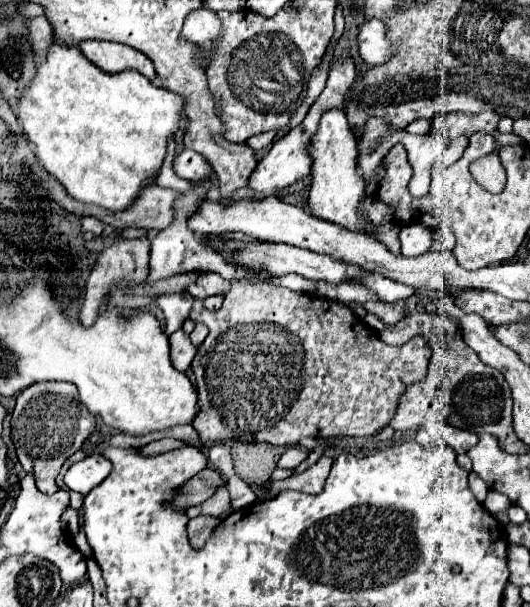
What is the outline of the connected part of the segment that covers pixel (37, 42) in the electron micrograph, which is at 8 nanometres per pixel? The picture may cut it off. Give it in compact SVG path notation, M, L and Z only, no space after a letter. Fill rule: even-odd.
M46 16L30 18L30 44L38 60L46 58L46 50L54 44L54 32L50 22L46 22Z

